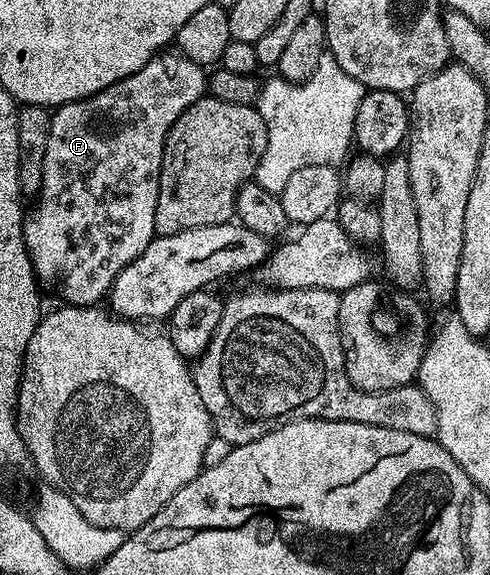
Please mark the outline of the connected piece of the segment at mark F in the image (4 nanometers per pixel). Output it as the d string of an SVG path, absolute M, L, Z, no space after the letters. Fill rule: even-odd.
M168 48L155 54L145 66L138 68L138 72L110 84L102 92L92 94L89 98L83 98L81 102L68 102L53 113L50 124L50 140L46 142L46 160L44 161L40 193L35 199L36 207L33 210L29 209L24 216L24 243L32 261L32 271L36 273L37 279L41 283L60 282L60 294L64 297L65 303L74 306L95 306L103 303L103 298L105 301L109 297L114 280L122 272L122 268L126 268L135 258L142 256L144 249L150 245L153 238L157 237L154 228L154 212L158 208L160 169L164 159L166 136L170 132L174 120L178 120L178 116L182 116L182 112L186 112L186 108L190 108L190 104L205 97L207 89L208 74L205 67L190 60L185 54L180 53L179 49Z

